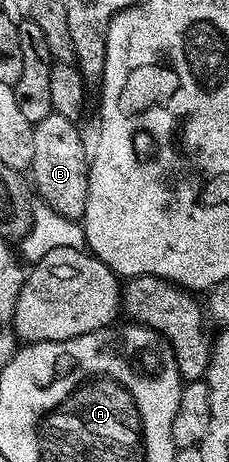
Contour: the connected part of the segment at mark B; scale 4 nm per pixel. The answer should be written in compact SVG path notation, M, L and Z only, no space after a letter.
M54 113L48 114L32 127L34 160L30 171L31 185L41 203L48 205L55 213L73 220L83 219L88 195L90 154L89 151L84 151L80 128L77 123L66 120L66 116L58 116Z

